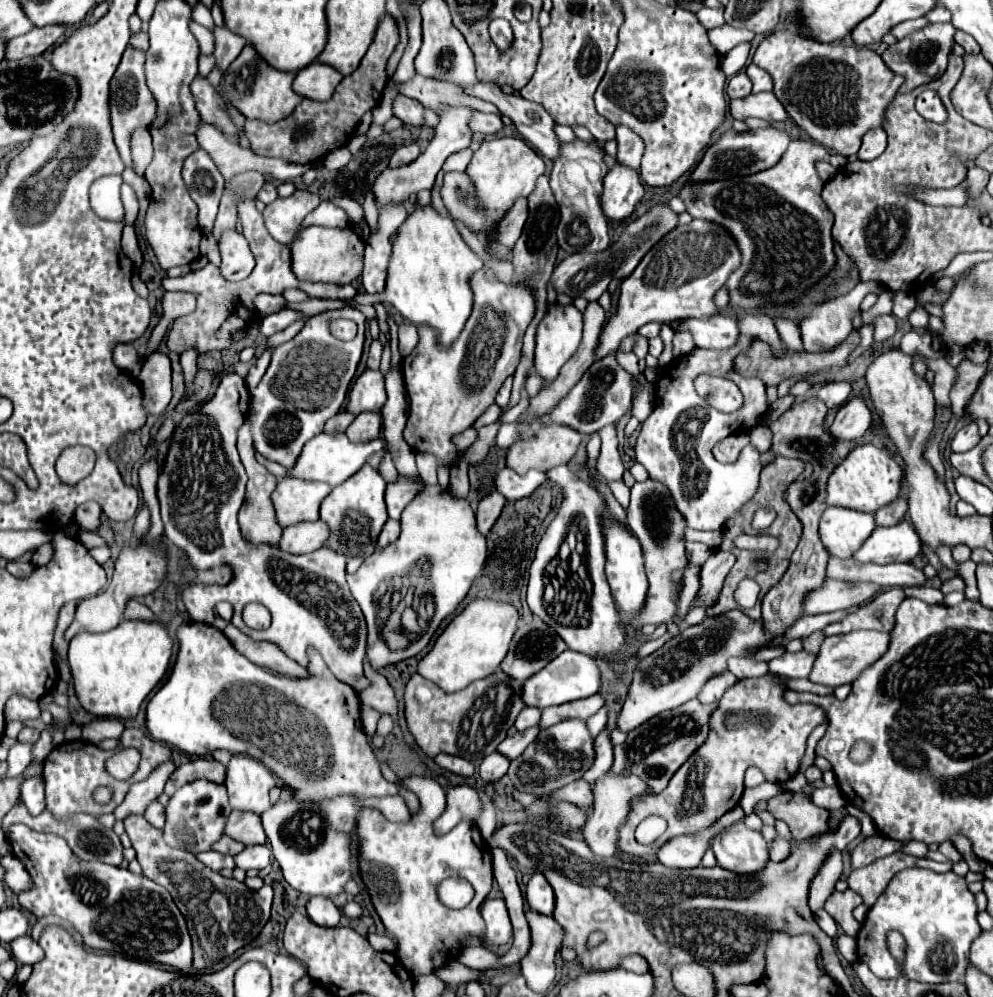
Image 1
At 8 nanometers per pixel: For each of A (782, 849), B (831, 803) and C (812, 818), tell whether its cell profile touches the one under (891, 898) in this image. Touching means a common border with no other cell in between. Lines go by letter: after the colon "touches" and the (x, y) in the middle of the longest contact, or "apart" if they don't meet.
A: apart
B: apart
C: apart

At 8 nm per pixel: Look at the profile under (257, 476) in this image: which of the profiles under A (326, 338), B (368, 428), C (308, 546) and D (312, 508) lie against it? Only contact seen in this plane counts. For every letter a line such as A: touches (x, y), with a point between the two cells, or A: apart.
A: touches (252, 435)
B: apart
C: touches (281, 536)
D: touches (274, 508)

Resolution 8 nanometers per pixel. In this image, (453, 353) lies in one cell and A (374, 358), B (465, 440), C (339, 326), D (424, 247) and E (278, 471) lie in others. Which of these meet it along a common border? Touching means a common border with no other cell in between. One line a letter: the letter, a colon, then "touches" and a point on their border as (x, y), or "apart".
A: apart
B: touches (457, 434)
C: apart
D: touches (464, 324)
E: apart

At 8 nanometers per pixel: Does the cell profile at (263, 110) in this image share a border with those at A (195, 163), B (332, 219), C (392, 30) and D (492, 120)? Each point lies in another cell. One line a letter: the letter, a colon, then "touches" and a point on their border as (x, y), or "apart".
A: apart
B: apart
C: touches (282, 118)
D: apart

